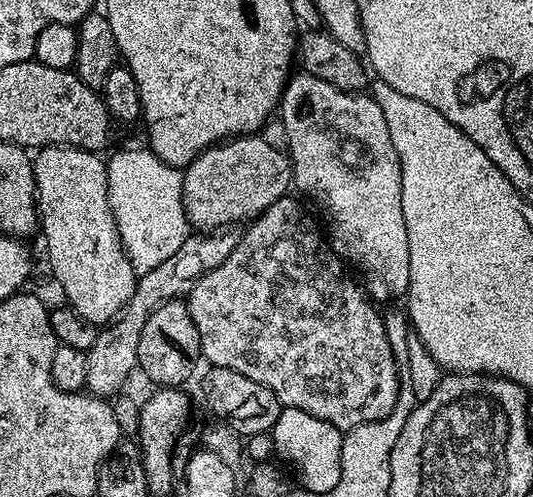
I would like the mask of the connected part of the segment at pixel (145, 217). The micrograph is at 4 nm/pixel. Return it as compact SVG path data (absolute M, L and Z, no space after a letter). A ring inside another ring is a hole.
M147 148L120 150L107 159L106 165L110 212L114 212L118 236L137 275L145 274L174 256L190 233L188 217L182 208L183 173Z

